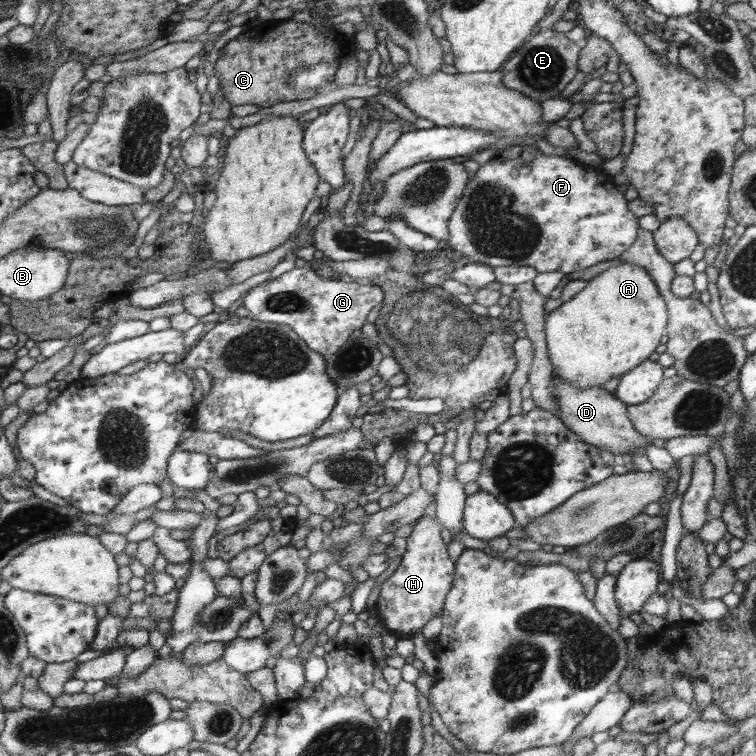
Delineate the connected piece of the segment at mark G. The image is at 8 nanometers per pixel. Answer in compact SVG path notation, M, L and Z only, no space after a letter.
M299 263L294 269L250 289L241 304L252 319L288 325L310 349L328 356L340 350L355 329L366 322L370 310L384 298L385 291L378 285L322 278L314 268Z

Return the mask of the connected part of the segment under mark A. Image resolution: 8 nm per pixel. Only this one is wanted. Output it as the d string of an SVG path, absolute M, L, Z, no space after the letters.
M622 261L600 275L590 279L586 287L569 301L547 314L545 324L546 344L554 376L572 383L577 388L602 386L608 379L622 376L645 363L650 354L658 348L666 320L669 320L669 307L661 295L656 281L644 267Z

